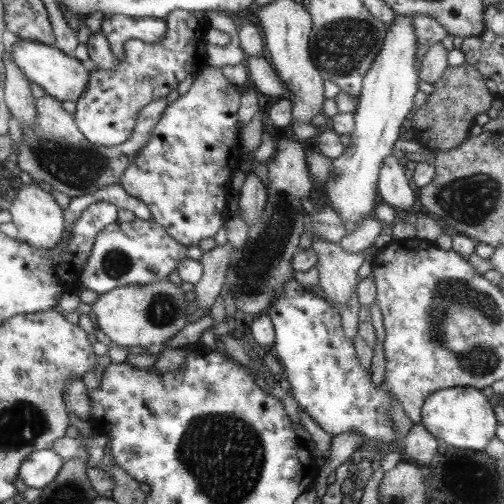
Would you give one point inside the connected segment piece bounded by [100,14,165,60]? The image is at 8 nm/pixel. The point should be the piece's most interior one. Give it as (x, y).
(117, 28)

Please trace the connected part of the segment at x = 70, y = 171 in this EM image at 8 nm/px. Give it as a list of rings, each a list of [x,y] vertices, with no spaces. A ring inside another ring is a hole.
[[[49,96],[34,99],[34,122],[30,126],[21,126],[21,142],[15,145],[17,167],[24,178],[33,183],[45,182],[52,190],[63,192],[70,199],[83,194],[93,194],[101,187],[120,183],[121,174],[130,162],[135,160],[139,151],[149,141],[153,126],[167,108],[165,97],[149,102],[137,115],[137,119],[128,140],[113,147],[91,145],[76,128],[73,115],[62,109],[61,104]]]

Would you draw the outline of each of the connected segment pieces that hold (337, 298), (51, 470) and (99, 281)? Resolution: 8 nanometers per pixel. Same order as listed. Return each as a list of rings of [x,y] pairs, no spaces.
[[[315,238],[309,248],[317,255],[318,284],[325,293],[325,300],[335,310],[345,309],[345,302],[351,298],[359,281],[357,268],[365,260],[365,253],[345,252],[338,244]]]
[[[51,448],[33,451],[20,466],[21,482],[29,488],[42,489],[59,472],[63,460]]]
[[[152,218],[115,221],[95,236],[92,250],[79,275],[79,283],[99,295],[129,284],[153,284],[155,280],[167,278],[177,268],[177,263],[186,257],[185,252],[186,248],[170,238]]]

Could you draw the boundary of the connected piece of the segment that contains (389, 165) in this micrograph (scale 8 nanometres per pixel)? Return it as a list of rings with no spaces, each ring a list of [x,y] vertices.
[[[387,156],[379,170],[377,193],[382,202],[391,208],[409,212],[416,194],[411,190],[403,170],[403,166],[393,156]]]

